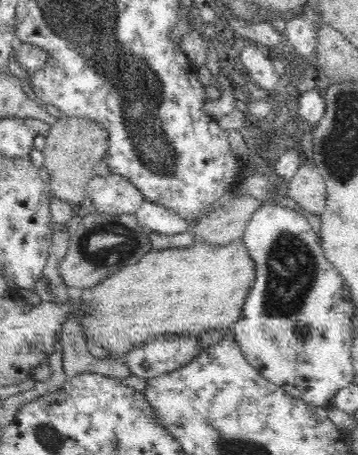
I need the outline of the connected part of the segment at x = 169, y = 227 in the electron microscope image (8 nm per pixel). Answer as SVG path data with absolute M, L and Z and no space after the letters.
M144 200L135 213L139 227L147 227L156 233L174 235L191 229L191 223L182 219L174 210L159 203Z

